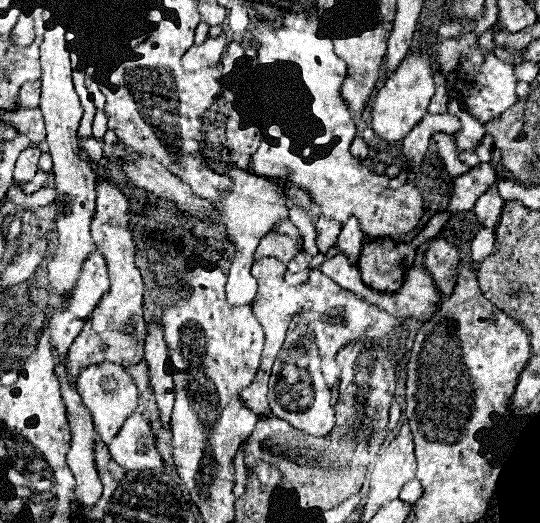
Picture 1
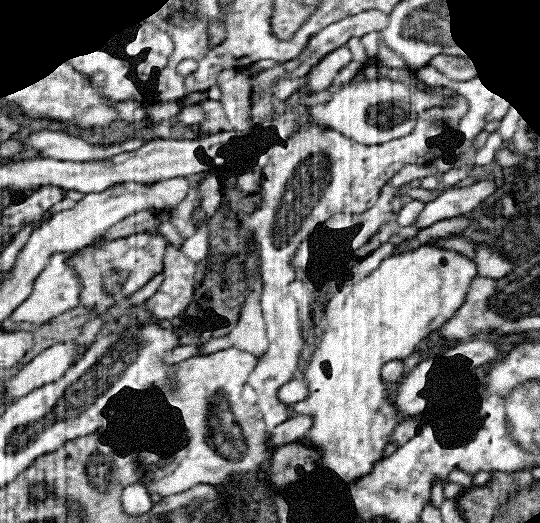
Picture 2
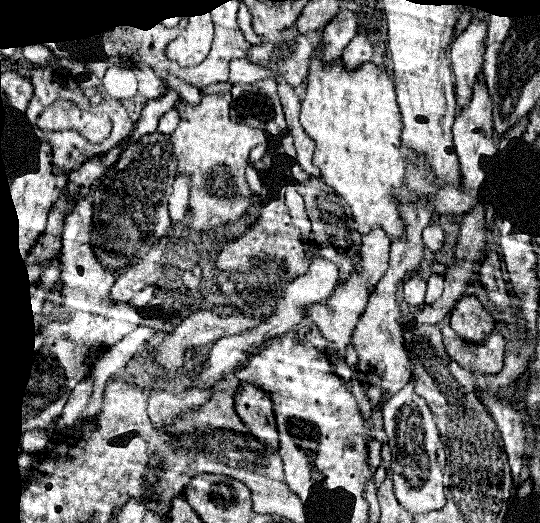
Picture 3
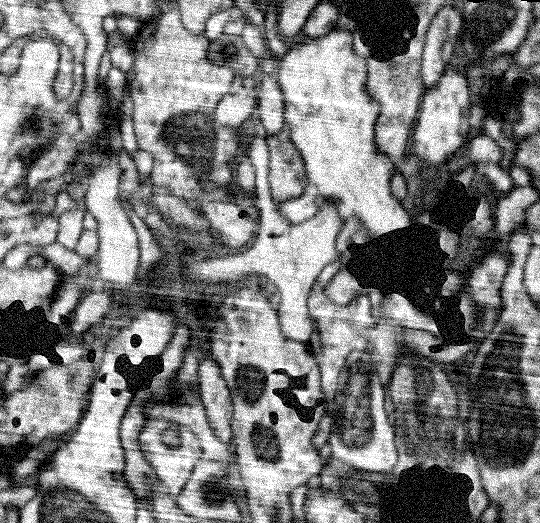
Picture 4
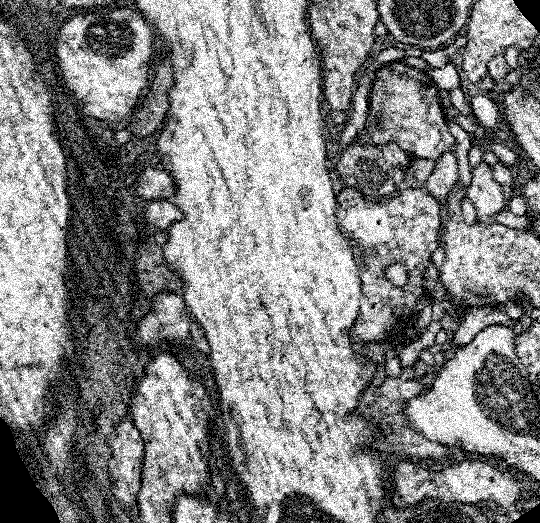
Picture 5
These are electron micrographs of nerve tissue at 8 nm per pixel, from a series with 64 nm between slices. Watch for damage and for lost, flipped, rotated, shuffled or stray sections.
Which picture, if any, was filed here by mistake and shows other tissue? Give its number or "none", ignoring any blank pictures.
5

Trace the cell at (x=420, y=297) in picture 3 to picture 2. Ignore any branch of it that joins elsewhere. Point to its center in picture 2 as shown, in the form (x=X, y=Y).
(x=292, y=392)

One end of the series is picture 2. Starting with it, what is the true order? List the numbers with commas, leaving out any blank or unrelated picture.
2, 1, 4, 3

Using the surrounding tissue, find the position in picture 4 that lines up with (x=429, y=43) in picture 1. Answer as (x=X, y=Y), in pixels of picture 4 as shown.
(x=463, y=73)

